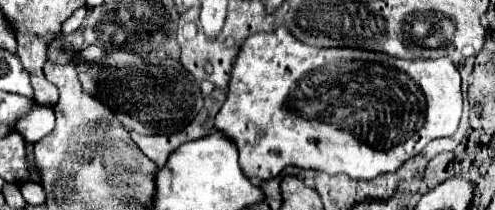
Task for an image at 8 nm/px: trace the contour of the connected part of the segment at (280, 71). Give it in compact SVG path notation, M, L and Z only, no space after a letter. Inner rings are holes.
M278 27L276 31L270 31L270 33L266 33L266 31L254 33L242 43L240 53L232 65L228 97L214 119L214 127L218 131L222 131L228 139L232 139L234 145L238 147L238 151L248 151L248 159L240 159L240 167L242 167L244 175L254 183L274 179L288 165L294 165L300 169L316 169L316 171L324 171L328 175L344 173L352 179L370 181L378 175L396 171L404 161L418 155L430 141L454 135L458 129L458 123L460 123L460 115L462 115L460 73L456 71L454 63L448 57L440 57L436 61L404 61L404 59L394 59L386 53L374 53L374 51L364 51L364 49L316 49L316 47L304 45L298 39L294 39L286 27Z

